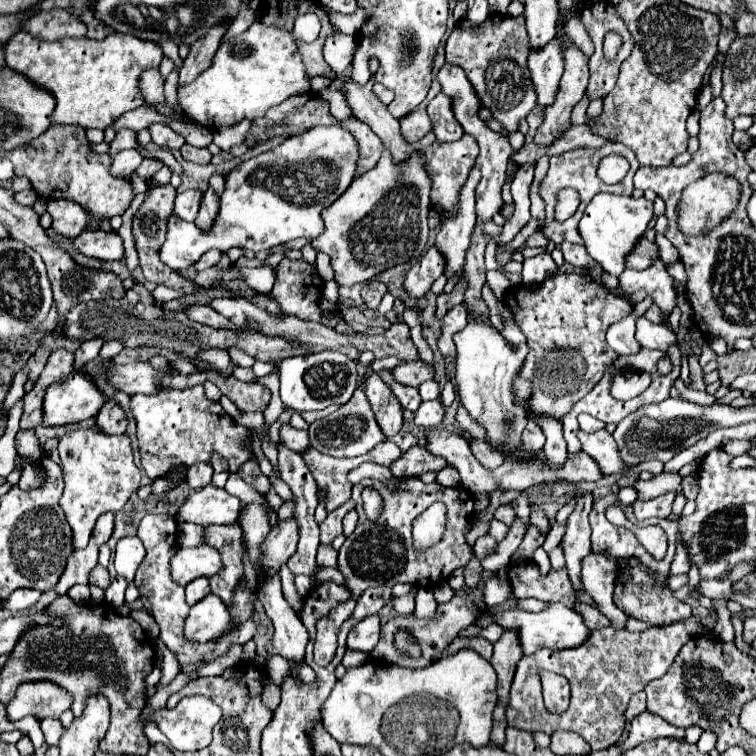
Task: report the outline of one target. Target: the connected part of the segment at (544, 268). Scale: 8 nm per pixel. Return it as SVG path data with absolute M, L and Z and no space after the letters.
M538 254L534 258L524 260L524 272L522 272L522 282L524 284L540 284L550 270L556 270L556 264L550 254Z

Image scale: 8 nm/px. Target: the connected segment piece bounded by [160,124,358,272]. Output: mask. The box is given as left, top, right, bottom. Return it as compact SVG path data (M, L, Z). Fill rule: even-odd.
M338 124L316 126L286 138L280 146L236 166L230 174L226 174L226 190L220 196L215 236L202 232L194 222L180 220L176 214L172 214L168 218L166 242L160 248L162 262L180 272L198 262L200 256L210 248L223 253L233 247L260 252L294 238L316 240L324 232L322 210L346 192L354 178L356 162L358 142ZM278 176L286 176L286 182L278 182ZM282 184L290 184L288 194ZM242 198L246 198L250 208L240 208Z

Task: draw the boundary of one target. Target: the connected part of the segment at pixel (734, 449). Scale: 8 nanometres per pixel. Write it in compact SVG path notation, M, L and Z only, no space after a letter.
M724 440L722 449L733 457L747 453L751 446L750 440Z

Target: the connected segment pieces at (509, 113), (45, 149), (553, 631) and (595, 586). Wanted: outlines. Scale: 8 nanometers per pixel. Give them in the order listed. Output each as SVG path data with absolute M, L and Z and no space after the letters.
M490 14L476 28L472 28L462 18L460 22L456 22L452 34L446 40L446 62L464 68L482 106L488 108L492 116L502 124L506 136L510 136L518 128L518 122L538 106L538 96L530 80L530 68L526 62L528 54L530 44L524 16L512 18Z
M52 124L42 136L38 136L38 140L34 140L34 144L28 144L26 148L16 148L14 152L6 152L6 158L12 160L14 174L26 174L32 180L34 190L46 200L68 198L82 204L92 214L90 228L96 228L98 220L102 218L124 214L124 210L134 200L132 182L110 174L108 154L92 154L88 150L86 130L76 124Z
M550 604L546 610L532 614L532 612L524 612L518 608L510 608L504 610L500 614L494 614L494 622L498 622L500 626L504 626L506 630L516 628L522 634L522 650L524 654L534 654L540 648L576 648L580 644L584 644L590 638L590 628L586 626L582 614L578 614L574 608L562 606L562 604Z
M588 554L582 560L582 586L584 592L594 598L598 610L610 620L614 630L624 630L628 616L612 602L618 568L618 560L614 558L606 558L602 554Z

